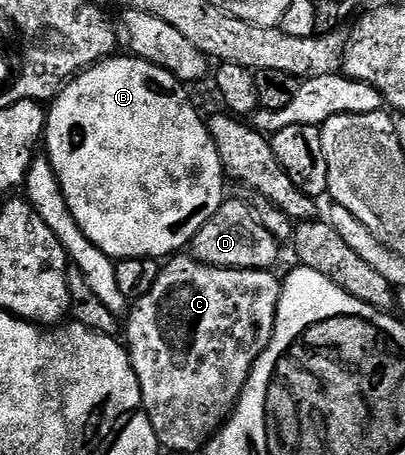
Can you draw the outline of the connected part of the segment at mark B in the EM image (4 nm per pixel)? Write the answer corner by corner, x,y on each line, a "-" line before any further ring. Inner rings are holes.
131,54
113,55
111,58
101,60
90,68
85,68
79,76
68,81
64,85
63,92
51,101
46,112
46,127
42,137
46,157
51,161
53,170
57,174
57,180
61,184
62,194
65,195
66,205
74,216
74,221
85,232
86,238
90,240
112,260
125,260
126,258
154,258
163,261
177,254
183,253
191,245
192,240
214,218
216,211
224,205
226,193
226,173
222,162
218,158
218,150
208,133
208,125
205,117
200,117
198,109
192,105
188,97
189,89
181,84
176,77
170,75
166,70
154,66
149,60
138,60

